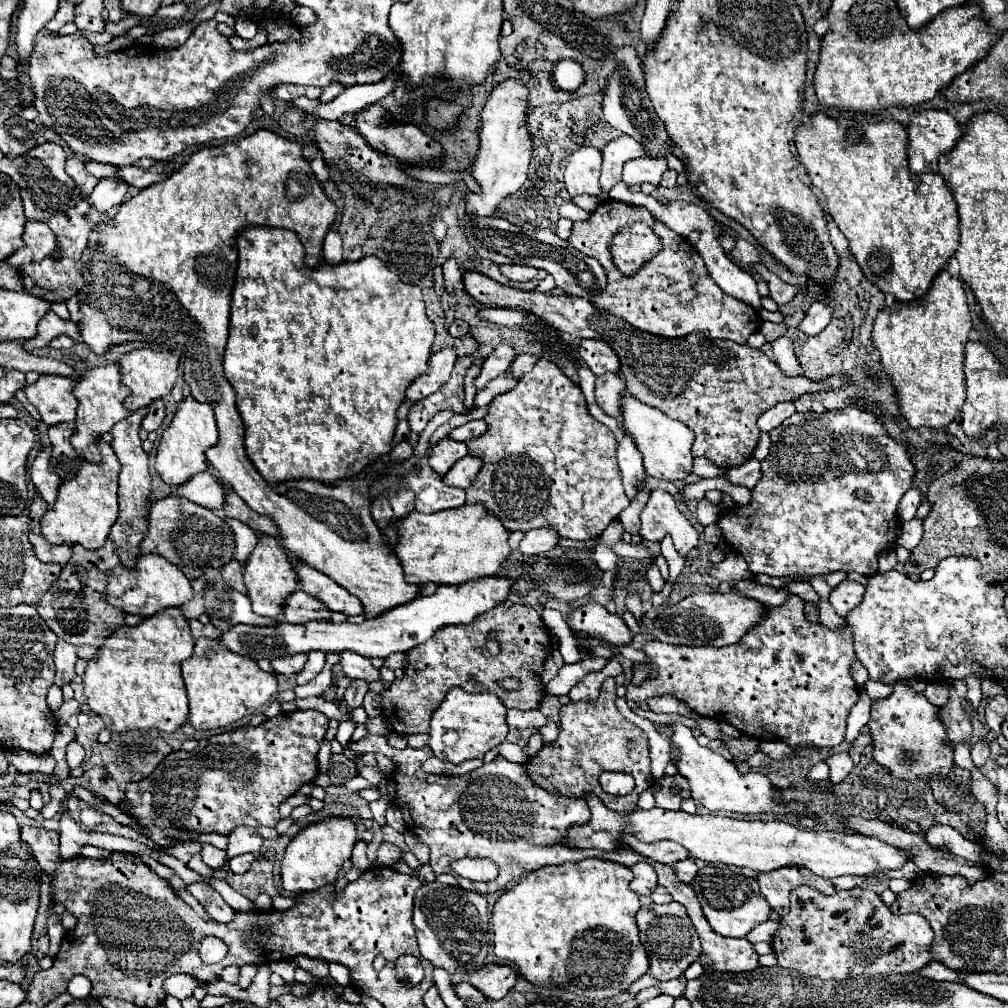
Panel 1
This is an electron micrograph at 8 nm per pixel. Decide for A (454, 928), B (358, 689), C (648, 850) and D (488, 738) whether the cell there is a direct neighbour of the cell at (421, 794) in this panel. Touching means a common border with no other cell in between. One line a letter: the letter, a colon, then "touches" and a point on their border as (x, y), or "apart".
A: touches (472, 890)
B: apart
C: touches (635, 851)
D: touches (430, 750)

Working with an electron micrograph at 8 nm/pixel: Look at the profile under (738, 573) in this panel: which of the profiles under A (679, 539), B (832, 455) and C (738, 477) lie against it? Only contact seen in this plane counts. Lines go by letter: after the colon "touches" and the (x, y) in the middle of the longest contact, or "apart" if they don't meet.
A: apart
B: touches (743, 559)
C: apart

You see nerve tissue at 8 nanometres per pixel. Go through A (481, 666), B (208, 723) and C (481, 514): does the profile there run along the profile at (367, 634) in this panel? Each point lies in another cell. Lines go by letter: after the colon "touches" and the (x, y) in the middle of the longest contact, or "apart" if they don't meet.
A: touches (437, 630)
B: touches (236, 652)
C: touches (469, 580)

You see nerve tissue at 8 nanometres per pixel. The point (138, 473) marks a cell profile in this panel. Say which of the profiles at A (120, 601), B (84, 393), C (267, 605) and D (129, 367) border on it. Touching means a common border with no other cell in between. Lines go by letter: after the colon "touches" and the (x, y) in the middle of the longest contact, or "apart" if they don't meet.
A: touches (130, 567)
B: touches (120, 420)
C: apart
D: touches (138, 409)

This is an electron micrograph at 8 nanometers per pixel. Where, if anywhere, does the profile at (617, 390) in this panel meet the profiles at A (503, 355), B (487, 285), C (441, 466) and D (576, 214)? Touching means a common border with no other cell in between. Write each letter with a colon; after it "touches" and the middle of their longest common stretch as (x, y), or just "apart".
A: apart
B: touches (623, 382)
C: apart
D: apart

